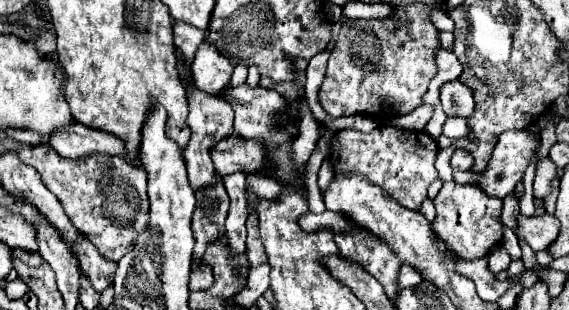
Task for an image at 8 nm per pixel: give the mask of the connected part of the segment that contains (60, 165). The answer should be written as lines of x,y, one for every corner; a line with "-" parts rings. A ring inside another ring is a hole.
41,144
37,149
38,154
26,157
24,163
36,169
44,186
62,202
72,224
92,240
98,252
118,262
132,250
138,234
148,224
146,172
118,156
92,154
80,160
68,160
49,144

